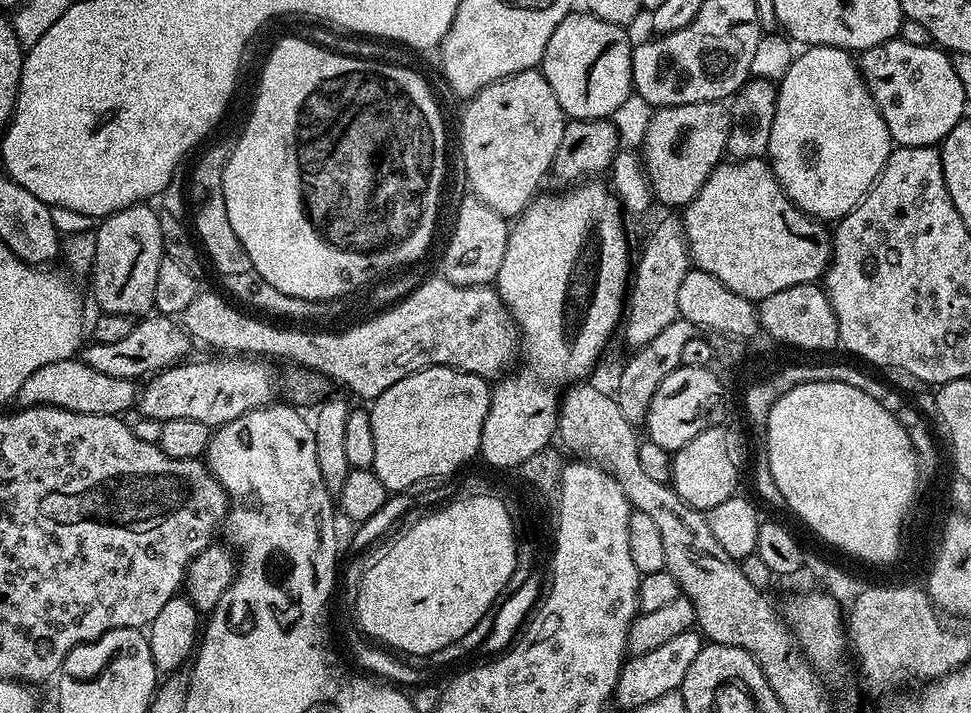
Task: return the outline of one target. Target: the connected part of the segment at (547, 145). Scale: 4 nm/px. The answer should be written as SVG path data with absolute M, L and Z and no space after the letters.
M531 68L530 70L522 70L513 76L502 78L498 82L494 82L490 86L486 86L481 92L476 93L467 101L468 104L464 108L464 117L460 120L460 156L464 159L464 172L468 175L468 184L471 195L477 196L482 202L486 202L486 206L490 206L490 210L494 210L500 216L505 218L519 217L520 213L532 203L540 183L544 180L544 175L547 177L552 171L552 163L558 154L558 145L562 143L562 134L566 117L562 106L558 106L558 98L554 98L554 90L550 90L550 82L546 82L543 71Z

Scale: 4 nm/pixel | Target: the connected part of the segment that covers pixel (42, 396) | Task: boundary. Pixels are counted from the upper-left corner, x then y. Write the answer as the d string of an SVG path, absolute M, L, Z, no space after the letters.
M73 358L50 362L42 366L42 370L34 370L34 374L22 382L18 400L25 408L47 406L71 412L89 412L95 416L120 416L131 404L133 407L137 403L138 388L133 381L110 378L110 374L86 366L83 359Z

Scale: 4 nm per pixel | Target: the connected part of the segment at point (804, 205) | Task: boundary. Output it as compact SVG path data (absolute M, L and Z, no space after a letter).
M818 44L805 47L801 52L804 53L793 59L790 70L778 81L773 130L766 156L788 199L813 220L838 222L860 205L860 199L882 174L894 147L892 135L849 49Z

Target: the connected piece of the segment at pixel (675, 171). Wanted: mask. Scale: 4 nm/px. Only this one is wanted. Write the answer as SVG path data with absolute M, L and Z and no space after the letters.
M694 102L682 106L658 108L651 113L648 125L644 128L644 152L642 163L644 173L648 176L648 183L652 185L652 192L657 201L665 204L668 210L683 209L702 190L706 178L725 159L727 153L727 139L730 138L732 113L723 103L707 104Z

